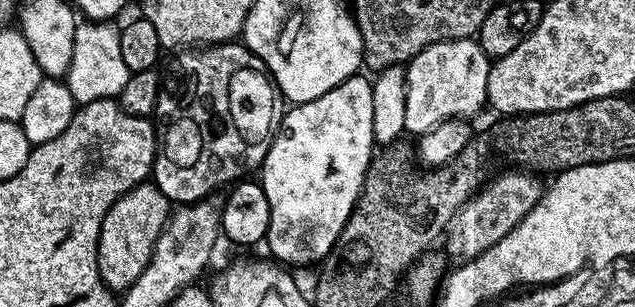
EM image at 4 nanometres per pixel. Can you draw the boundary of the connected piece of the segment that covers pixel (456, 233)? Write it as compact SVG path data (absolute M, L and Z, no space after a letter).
M505 170L498 180L490 179L474 196L470 197L462 208L453 216L453 222L447 229L447 241L449 248L460 258L472 258L478 256L480 252L485 252L495 242L504 238L510 230L519 223L525 215L532 210L539 202L543 191L543 184L540 184L538 177L528 170Z

